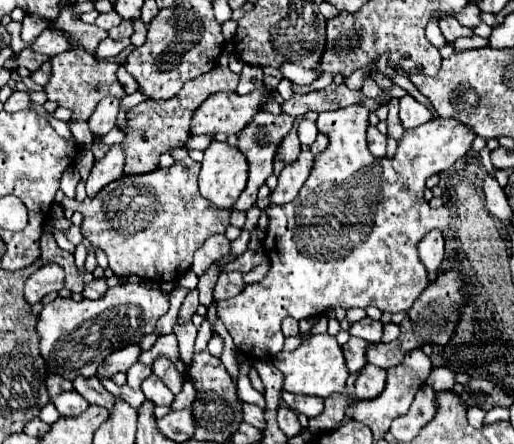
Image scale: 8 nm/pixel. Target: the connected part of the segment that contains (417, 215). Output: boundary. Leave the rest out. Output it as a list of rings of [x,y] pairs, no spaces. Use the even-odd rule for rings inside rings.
[[[349,105],[335,111],[323,111],[317,119],[317,129],[329,139],[323,153],[315,157],[315,165],[299,197],[295,201],[275,207],[267,207],[269,227],[265,237],[265,251],[271,261],[269,273],[257,281],[243,287],[243,291],[225,301],[217,301],[217,317],[227,327],[237,351],[245,357],[273,359],[283,349],[281,321],[285,317],[293,319],[313,319],[325,309],[351,309],[351,307],[377,307],[381,311],[399,313],[409,311],[415,299],[427,287],[427,271],[415,253],[415,245],[431,229],[447,229],[451,223],[451,213],[447,207],[433,209],[423,199],[423,189],[427,177],[449,169],[459,157],[471,149],[475,135],[465,125],[451,119],[435,117],[429,123],[405,131],[405,143],[397,145],[393,159],[377,159],[367,149],[365,131],[369,127],[369,111],[361,105]]]

